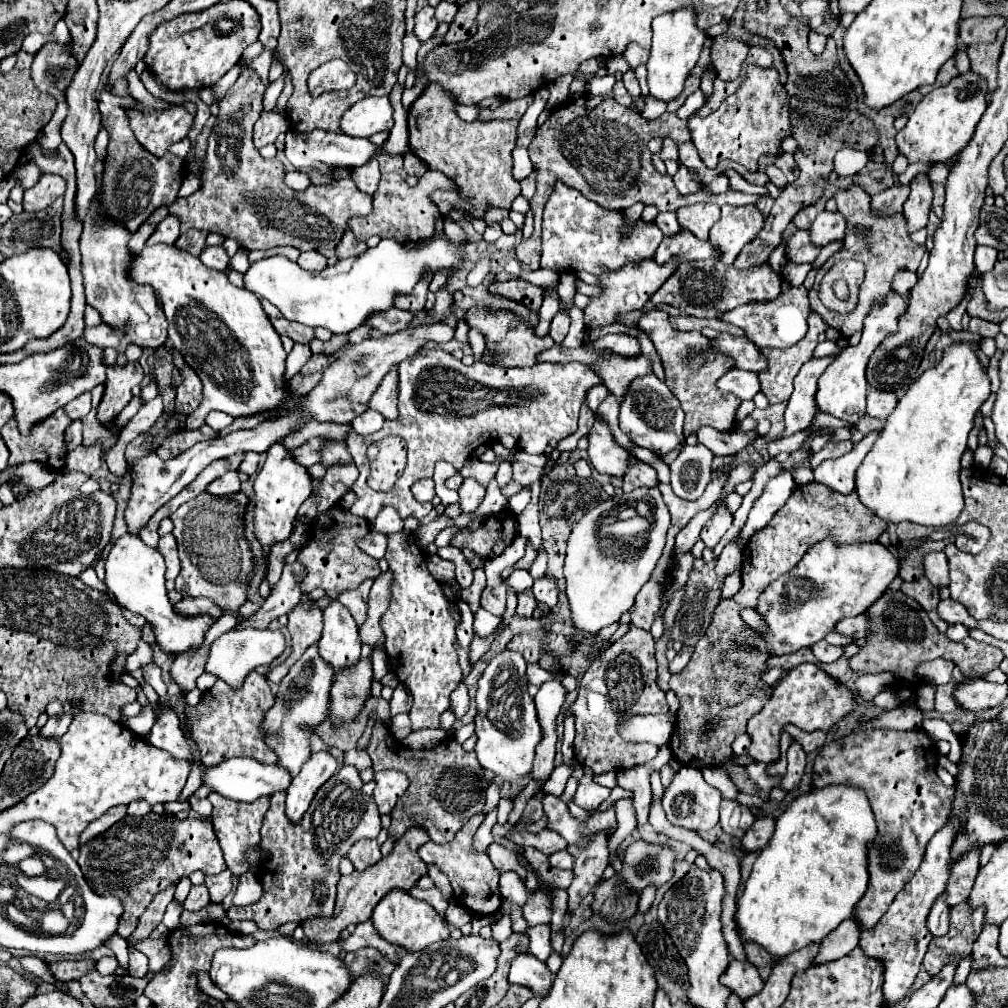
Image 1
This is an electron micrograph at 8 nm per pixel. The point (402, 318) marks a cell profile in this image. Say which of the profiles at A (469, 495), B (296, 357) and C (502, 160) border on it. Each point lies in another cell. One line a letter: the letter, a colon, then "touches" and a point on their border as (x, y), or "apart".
A: apart
B: apart
C: apart

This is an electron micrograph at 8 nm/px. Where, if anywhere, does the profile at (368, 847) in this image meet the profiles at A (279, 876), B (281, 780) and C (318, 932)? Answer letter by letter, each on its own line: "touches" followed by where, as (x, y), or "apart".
A: touches (355, 842)
B: apart
C: touches (369, 866)

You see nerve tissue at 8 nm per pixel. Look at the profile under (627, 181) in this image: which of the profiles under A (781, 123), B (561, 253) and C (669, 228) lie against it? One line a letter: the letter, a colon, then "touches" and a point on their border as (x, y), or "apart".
A: touches (689, 130)
B: touches (577, 191)
C: touches (669, 210)

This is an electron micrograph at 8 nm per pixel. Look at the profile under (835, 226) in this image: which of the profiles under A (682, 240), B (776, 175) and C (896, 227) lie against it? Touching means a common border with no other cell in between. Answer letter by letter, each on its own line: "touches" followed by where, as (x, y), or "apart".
A: apart
B: apart
C: touches (845, 223)

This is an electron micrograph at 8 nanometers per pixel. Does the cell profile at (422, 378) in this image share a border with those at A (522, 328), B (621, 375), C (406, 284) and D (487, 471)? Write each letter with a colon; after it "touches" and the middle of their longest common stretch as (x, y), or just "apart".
A: touches (513, 366)
B: touches (575, 361)
C: apart
D: touches (465, 462)

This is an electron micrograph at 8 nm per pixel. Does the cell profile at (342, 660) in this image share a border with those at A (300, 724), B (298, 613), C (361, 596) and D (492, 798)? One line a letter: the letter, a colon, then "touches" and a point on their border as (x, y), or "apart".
A: touches (323, 658)
B: touches (323, 626)
C: touches (348, 611)
D: apart

